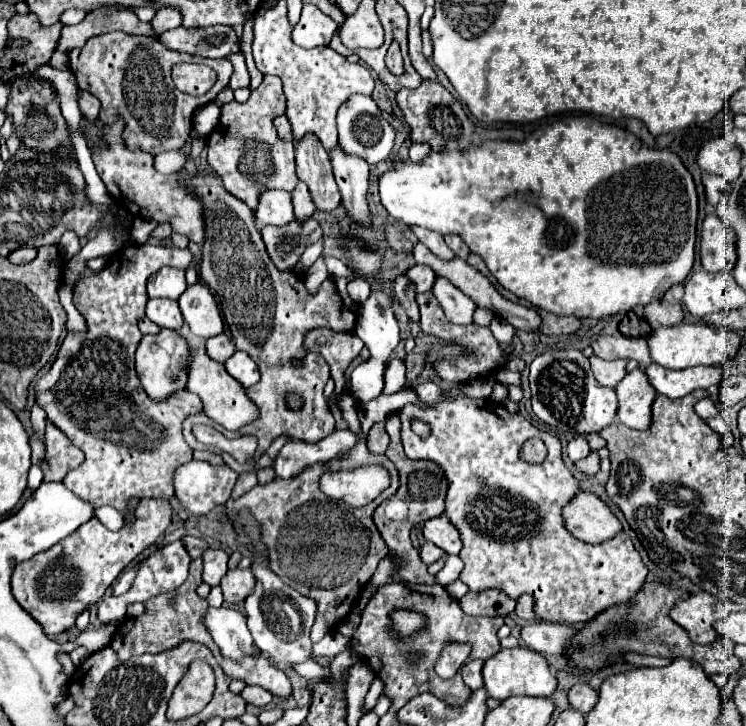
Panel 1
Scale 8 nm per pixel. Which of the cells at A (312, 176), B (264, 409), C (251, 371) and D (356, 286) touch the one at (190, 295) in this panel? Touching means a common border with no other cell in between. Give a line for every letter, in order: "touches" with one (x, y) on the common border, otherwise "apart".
A: apart
B: touches (215, 298)
C: apart
D: apart

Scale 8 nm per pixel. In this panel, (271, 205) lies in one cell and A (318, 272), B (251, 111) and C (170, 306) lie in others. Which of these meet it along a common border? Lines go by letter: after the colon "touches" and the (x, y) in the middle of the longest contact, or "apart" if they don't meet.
A: apart
B: touches (269, 188)
C: apart

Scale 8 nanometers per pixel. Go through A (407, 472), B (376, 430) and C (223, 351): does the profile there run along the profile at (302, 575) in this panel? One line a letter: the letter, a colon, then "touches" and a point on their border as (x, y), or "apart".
A: touches (378, 528)
B: touches (370, 450)
C: apart

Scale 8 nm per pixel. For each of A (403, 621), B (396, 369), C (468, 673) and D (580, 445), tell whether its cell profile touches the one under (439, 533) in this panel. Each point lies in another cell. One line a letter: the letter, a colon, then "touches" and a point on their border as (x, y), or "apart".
A: apart
B: apart
C: apart
D: apart

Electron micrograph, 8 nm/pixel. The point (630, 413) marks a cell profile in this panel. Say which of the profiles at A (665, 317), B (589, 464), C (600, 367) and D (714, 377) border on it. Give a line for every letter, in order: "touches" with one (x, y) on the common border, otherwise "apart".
A: apart
B: apart
C: touches (619, 381)
D: touches (650, 383)

